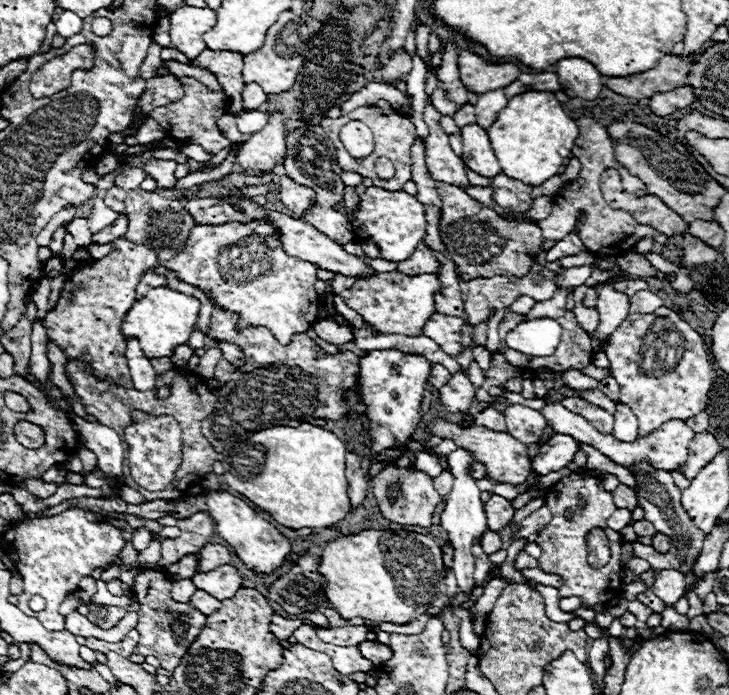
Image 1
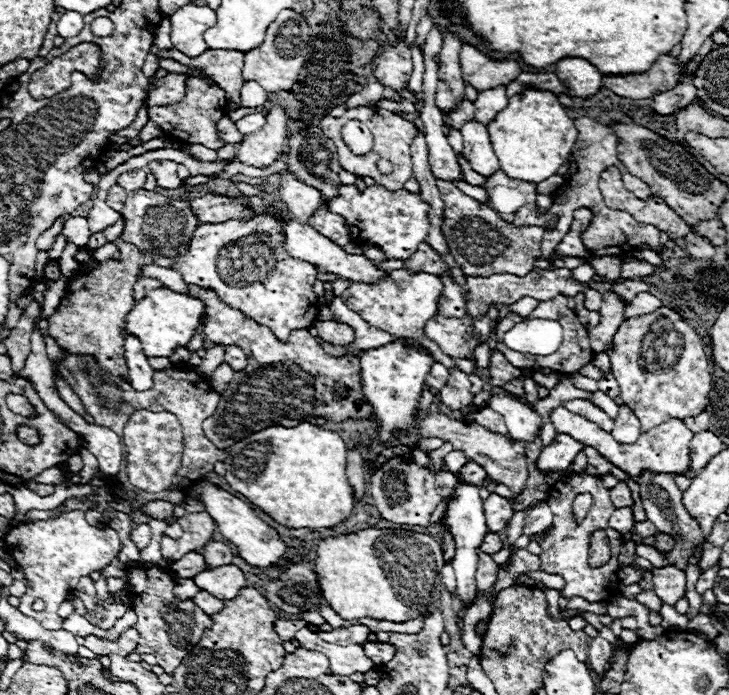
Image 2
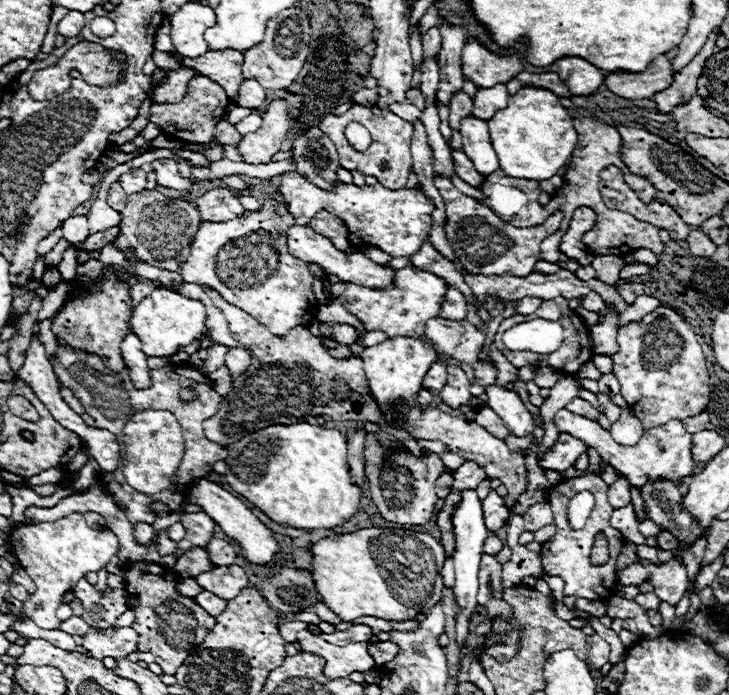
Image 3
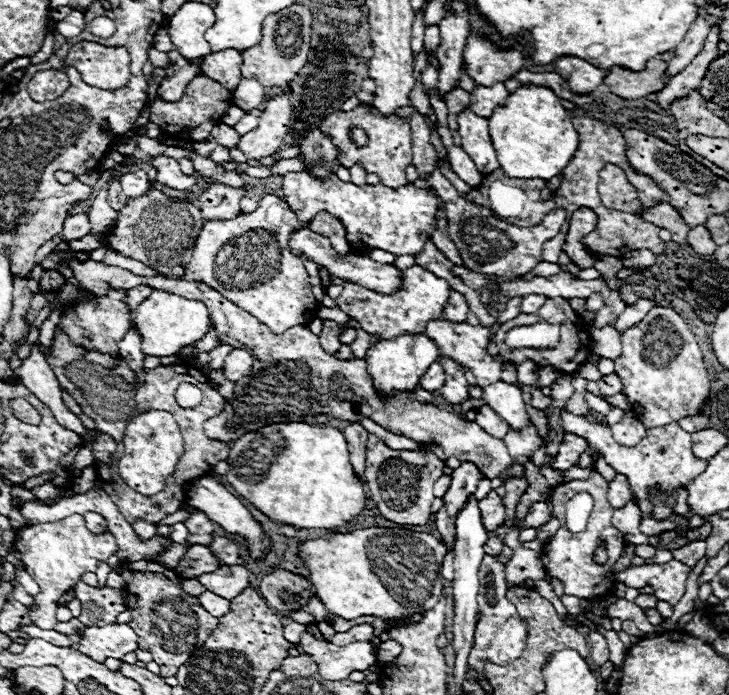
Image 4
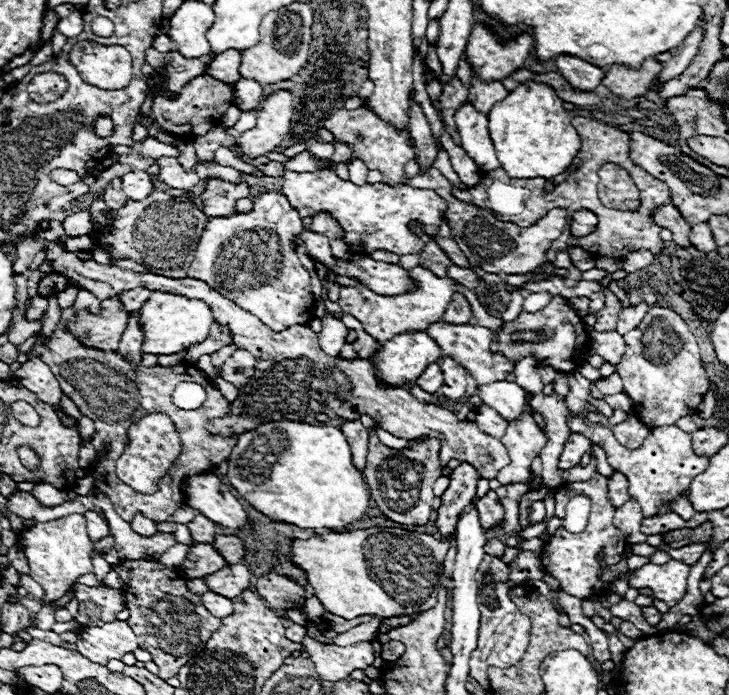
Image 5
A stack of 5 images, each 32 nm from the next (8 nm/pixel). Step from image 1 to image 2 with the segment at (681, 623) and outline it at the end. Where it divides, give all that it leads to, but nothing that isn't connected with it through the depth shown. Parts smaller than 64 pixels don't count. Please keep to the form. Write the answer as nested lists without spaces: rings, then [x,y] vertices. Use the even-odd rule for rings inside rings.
[[[662,606],[660,616],[662,616],[662,626],[666,630],[686,630],[686,626],[688,626],[688,618],[680,616],[674,610],[674,606]]]

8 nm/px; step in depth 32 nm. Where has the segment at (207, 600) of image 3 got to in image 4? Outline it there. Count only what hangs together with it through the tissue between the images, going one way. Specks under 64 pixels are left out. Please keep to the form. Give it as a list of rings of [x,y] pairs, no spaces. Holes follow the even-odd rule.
[[[208,590],[202,592],[198,598],[200,598],[200,606],[204,606],[204,610],[208,610],[216,618],[220,618],[222,614],[226,614],[230,610],[230,602],[228,600],[224,600],[224,598],[216,596],[216,594],[210,594]]]

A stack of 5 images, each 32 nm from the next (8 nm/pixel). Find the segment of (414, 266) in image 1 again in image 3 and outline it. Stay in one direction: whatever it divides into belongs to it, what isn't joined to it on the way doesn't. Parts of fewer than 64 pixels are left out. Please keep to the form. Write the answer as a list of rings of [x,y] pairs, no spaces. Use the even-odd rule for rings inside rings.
[[[424,242],[424,246],[420,246],[420,252],[416,252],[410,260],[412,260],[412,266],[416,266],[418,270],[432,272],[440,278],[446,278],[452,286],[460,288],[460,292],[466,296],[468,302],[472,302],[472,292],[468,288],[468,284],[464,282],[464,276],[430,242]]]

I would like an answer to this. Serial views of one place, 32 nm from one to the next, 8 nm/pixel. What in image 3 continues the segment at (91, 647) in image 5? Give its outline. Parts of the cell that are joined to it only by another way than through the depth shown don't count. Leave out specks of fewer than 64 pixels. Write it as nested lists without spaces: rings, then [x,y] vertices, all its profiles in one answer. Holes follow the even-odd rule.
[[[106,628],[102,634],[96,634],[90,630],[86,636],[82,636],[82,646],[96,658],[102,660],[106,656],[128,656],[130,652],[136,652],[138,644],[138,634],[132,628],[122,628],[122,630],[112,630]]]

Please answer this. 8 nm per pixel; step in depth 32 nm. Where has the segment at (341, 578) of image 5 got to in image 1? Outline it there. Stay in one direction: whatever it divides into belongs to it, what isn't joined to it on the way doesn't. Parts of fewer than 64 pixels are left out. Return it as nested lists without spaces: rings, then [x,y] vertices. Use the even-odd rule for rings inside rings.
[[[364,530],[360,534],[344,536],[322,546],[320,574],[326,580],[326,594],[342,618],[366,618],[374,624],[408,624],[420,614],[426,614],[432,602],[420,602],[420,606],[412,606],[412,602],[404,602],[404,598],[396,594],[396,580],[392,580],[388,566],[384,566],[384,550],[380,550],[380,538],[384,538],[380,530]]]

